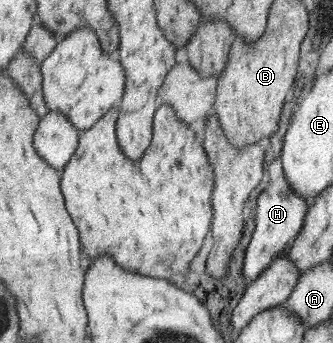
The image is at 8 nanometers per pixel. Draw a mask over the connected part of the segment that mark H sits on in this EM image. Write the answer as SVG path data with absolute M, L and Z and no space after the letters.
M285 174L278 177L272 185L268 185L260 193L254 219L255 229L251 243L246 249L242 267L248 285L258 280L258 277L269 268L281 252L290 249L290 245L297 239L305 226L310 205L308 200L291 188Z

